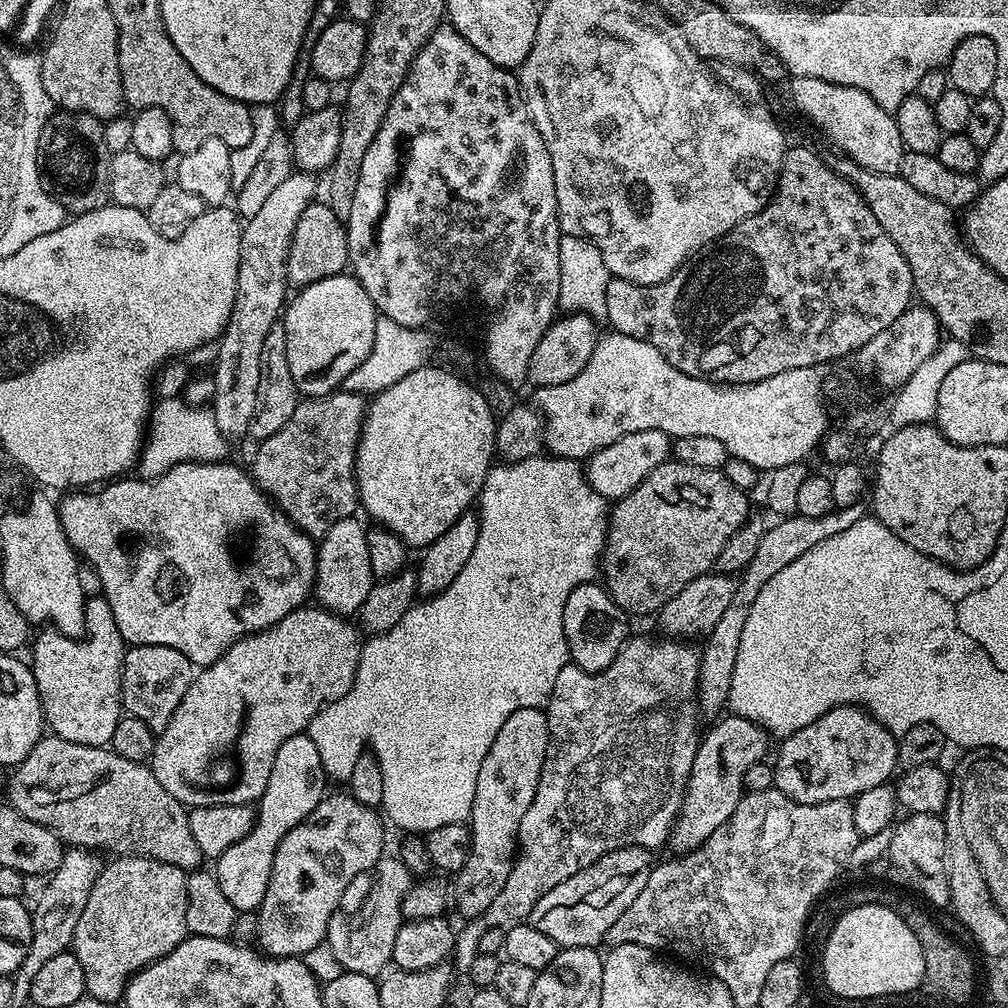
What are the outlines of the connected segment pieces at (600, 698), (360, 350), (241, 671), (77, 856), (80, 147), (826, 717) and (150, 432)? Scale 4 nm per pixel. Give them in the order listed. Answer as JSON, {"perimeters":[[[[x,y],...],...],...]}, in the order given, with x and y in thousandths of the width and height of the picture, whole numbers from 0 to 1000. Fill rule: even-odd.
{"perimeters":[[[[631,631],[620,635],[619,640],[615,643],[613,653],[609,653],[609,657],[605,657],[605,661],[601,661],[601,665],[596,667],[578,667],[573,660],[564,657],[556,668],[554,668],[554,674],[550,677],[550,685],[546,688],[544,697],[542,699],[542,705],[544,708],[544,743],[542,744],[542,752],[540,753],[540,759],[538,760],[538,768],[534,772],[534,784],[530,784],[530,796],[526,796],[526,804],[522,804],[521,810],[516,813],[516,827],[514,830],[514,844],[512,846],[511,853],[508,854],[508,862],[506,863],[506,871],[502,871],[502,879],[498,879],[498,887],[490,890],[490,895],[486,895],[485,901],[478,906],[477,909],[465,912],[464,917],[460,922],[455,922],[452,925],[452,936],[450,938],[450,960],[453,965],[463,965],[466,954],[470,954],[470,950],[474,946],[474,933],[478,930],[478,927],[482,925],[484,920],[494,919],[507,919],[513,915],[523,914],[524,909],[530,903],[530,899],[534,895],[534,891],[538,891],[538,887],[546,887],[546,883],[550,883],[550,879],[554,879],[558,875],[562,875],[562,871],[569,871],[569,867],[573,867],[577,863],[581,863],[581,859],[585,859],[589,855],[593,855],[593,851],[597,851],[603,845],[608,845],[614,841],[642,841],[644,843],[652,843],[651,841],[659,841],[663,835],[663,829],[667,826],[667,817],[671,814],[672,808],[675,807],[675,797],[679,795],[679,781],[683,778],[685,772],[685,764],[688,760],[688,748],[690,747],[690,741],[694,739],[694,731],[696,729],[695,723],[690,723],[690,708],[692,709],[692,697],[691,697],[691,679],[693,677],[693,663],[694,663],[694,650],[695,648],[689,643],[687,644],[686,638],[680,637],[675,633],[654,633],[650,635],[647,631]]],[[[348,272],[324,274],[311,282],[301,283],[295,290],[298,291],[285,299],[280,311],[284,331],[284,363],[288,363],[288,375],[292,375],[292,383],[299,394],[326,393],[340,382],[337,380],[353,364],[363,362],[363,351],[367,351],[373,338],[371,323],[375,311],[371,300],[367,300],[367,292],[359,288],[353,275]]],[[[316,601],[294,603],[272,621],[232,637],[220,653],[193,668],[168,718],[157,726],[149,755],[153,772],[157,772],[165,788],[173,788],[180,798],[190,802],[205,798],[253,799],[264,784],[264,776],[268,776],[276,740],[280,740],[284,732],[299,729],[324,698],[335,696],[335,692],[347,685],[355,665],[358,642],[358,624],[348,614]],[[222,754],[234,775],[227,782],[213,782],[210,773]]],[[[68,840],[60,858],[47,870],[48,878],[41,883],[36,901],[34,897],[31,902],[32,930],[26,950],[22,950],[22,958],[14,966],[14,988],[17,993],[28,992],[30,974],[48,951],[70,941],[73,923],[77,923],[77,911],[81,911],[81,903],[85,903],[85,891],[89,891],[89,883],[93,883],[100,860],[100,850],[94,844]]],[[[57,110],[48,116],[46,125],[42,125],[42,133],[38,141],[36,163],[40,167],[40,174],[44,185],[61,204],[64,211],[78,212],[104,206],[109,201],[109,173],[107,172],[108,156],[103,149],[103,125],[96,115],[84,111]]],[[[836,698],[834,702],[815,708],[811,714],[804,716],[804,720],[796,720],[796,724],[792,724],[787,730],[777,731],[775,738],[778,739],[770,750],[770,756],[768,755],[768,780],[793,798],[844,795],[851,788],[867,784],[867,780],[875,780],[886,773],[891,762],[889,736],[890,731],[878,724],[862,706]]],[[[182,395],[156,396],[145,422],[143,439],[133,461],[138,475],[155,476],[178,460],[216,460],[228,444],[228,438],[216,427],[216,419],[205,404],[187,401]]]]}

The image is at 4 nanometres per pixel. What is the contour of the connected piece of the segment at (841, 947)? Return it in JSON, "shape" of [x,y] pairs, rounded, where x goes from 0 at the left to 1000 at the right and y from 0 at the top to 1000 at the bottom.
{"shape":[[[852,897],[850,901],[842,901],[826,917],[825,924],[821,926],[821,932],[816,934],[815,940],[817,940],[817,972],[821,975],[820,983],[824,987],[862,992],[865,988],[905,986],[908,980],[912,981],[916,977],[915,938],[911,938],[907,923],[899,919],[897,912],[889,906],[888,900]]]}

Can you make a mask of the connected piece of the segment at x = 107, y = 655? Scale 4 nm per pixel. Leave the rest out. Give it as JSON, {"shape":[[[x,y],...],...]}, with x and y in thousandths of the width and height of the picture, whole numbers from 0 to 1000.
{"shape":[[[102,590],[86,592],[83,597],[83,608],[85,630],[80,634],[69,633],[51,621],[37,626],[40,628],[35,628],[30,639],[30,644],[32,643],[30,662],[34,669],[34,677],[38,681],[38,692],[44,705],[45,719],[55,729],[69,736],[101,742],[110,739],[113,720],[121,709],[120,668],[123,666],[125,636],[117,625],[117,617],[113,617],[113,605],[109,605],[109,597],[104,595]]]}

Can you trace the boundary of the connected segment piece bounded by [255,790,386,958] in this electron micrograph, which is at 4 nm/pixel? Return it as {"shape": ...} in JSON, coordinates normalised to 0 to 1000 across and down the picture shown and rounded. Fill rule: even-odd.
{"shape":[[[338,784],[330,790],[329,787],[322,789],[307,810],[296,819],[292,819],[292,823],[288,823],[284,831],[280,831],[272,847],[272,859],[268,863],[268,879],[264,879],[264,891],[260,891],[256,908],[253,910],[254,921],[258,924],[257,943],[271,950],[300,950],[312,939],[322,936],[326,917],[334,908],[337,892],[347,875],[382,848],[380,816],[382,817],[382,814],[374,803],[365,802],[344,785]]]}

